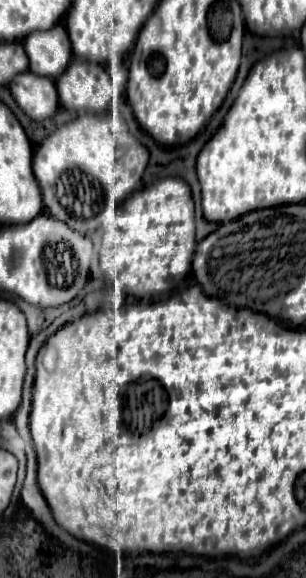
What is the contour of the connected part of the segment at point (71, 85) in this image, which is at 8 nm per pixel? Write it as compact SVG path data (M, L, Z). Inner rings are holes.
M72 59L70 67L56 79L62 107L72 111L102 113L110 103L110 77L98 63Z

